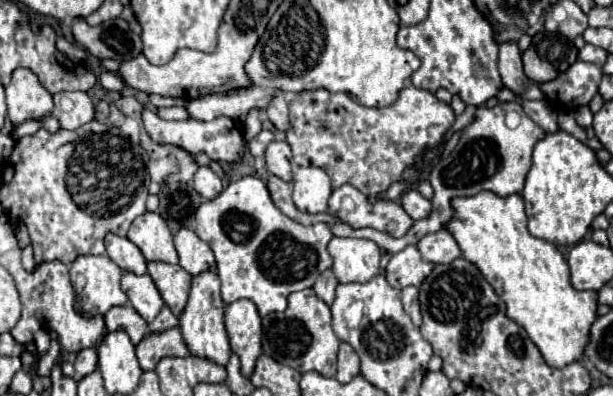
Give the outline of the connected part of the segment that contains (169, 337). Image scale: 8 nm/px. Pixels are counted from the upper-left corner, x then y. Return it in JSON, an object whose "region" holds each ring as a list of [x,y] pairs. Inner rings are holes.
{"region":[[[171,328],[161,334],[149,334],[137,344],[137,358],[145,372],[155,370],[157,362],[167,356],[179,356],[179,358],[189,356],[189,350],[181,338],[179,328]]]}

